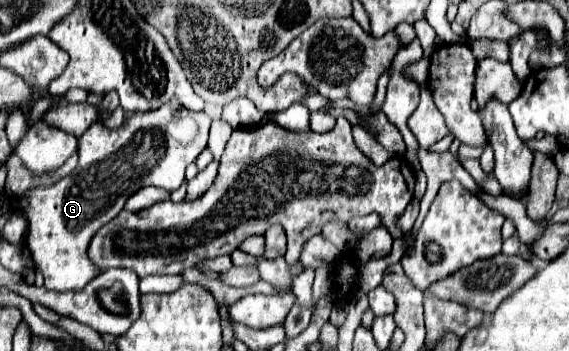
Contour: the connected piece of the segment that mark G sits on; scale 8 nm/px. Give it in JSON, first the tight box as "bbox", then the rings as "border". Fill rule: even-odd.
{"bbox":[17,99,211,291],"border":[[[171,99],[163,107],[147,113],[135,113],[127,115],[125,123],[119,129],[109,129],[101,121],[101,115],[93,105],[85,103],[61,103],[59,105],[59,129],[67,129],[69,133],[79,137],[79,163],[71,171],[69,177],[63,181],[57,181],[49,187],[37,187],[31,189],[25,199],[17,203],[17,209],[25,211],[25,217],[29,219],[29,231],[27,231],[27,247],[35,259],[35,267],[39,267],[45,275],[45,287],[53,291],[79,291],[79,287],[85,287],[95,275],[95,267],[91,265],[89,257],[85,255],[85,241],[91,241],[91,237],[97,233],[97,229],[103,223],[109,223],[125,205],[125,201],[141,187],[155,185],[167,191],[175,191],[183,179],[185,179],[185,167],[197,159],[197,155],[207,145],[207,133],[211,125],[211,117],[203,111],[191,111],[179,103],[179,99]]]}

